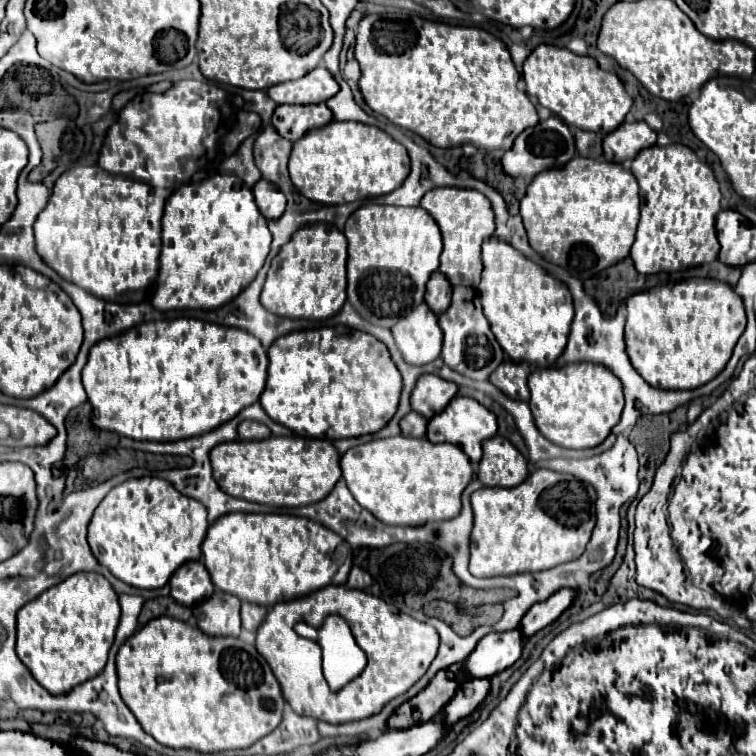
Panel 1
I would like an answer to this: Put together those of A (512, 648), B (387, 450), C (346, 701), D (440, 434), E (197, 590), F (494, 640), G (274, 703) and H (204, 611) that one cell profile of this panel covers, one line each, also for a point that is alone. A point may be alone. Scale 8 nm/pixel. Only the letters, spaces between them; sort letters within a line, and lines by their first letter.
A F
B
C
D
E
G
H

